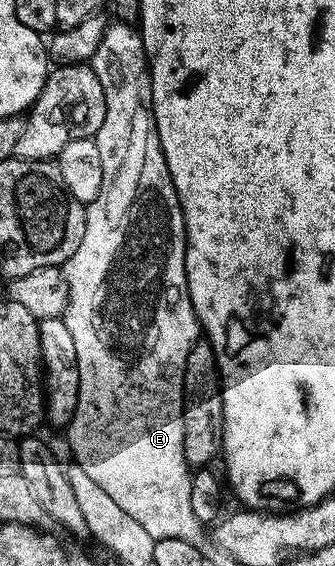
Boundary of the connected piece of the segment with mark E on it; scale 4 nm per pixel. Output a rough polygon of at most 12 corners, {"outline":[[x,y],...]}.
{"outline":[[106,25],[101,197],[65,262],[75,462],[196,543],[199,323],[140,33]]}

